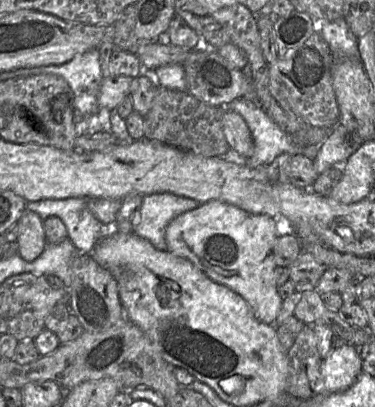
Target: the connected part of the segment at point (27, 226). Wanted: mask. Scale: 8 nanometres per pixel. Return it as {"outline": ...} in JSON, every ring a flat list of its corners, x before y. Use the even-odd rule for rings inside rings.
{"outline":[[28,209,19,220,16,252,26,261,37,259,47,246,43,222,39,214]]}

